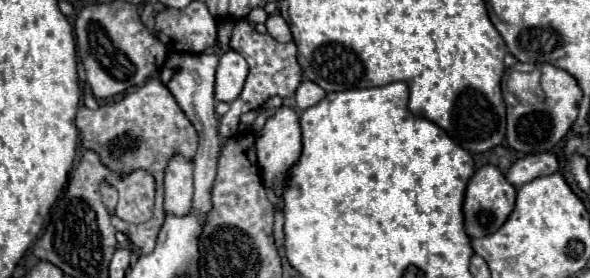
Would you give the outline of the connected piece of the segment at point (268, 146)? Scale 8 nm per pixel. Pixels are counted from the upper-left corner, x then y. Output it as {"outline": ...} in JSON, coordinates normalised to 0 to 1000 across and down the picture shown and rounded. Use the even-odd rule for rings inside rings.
{"outline":[[[475,381],[468,396],[468,410],[451,432],[447,460],[434,489],[434,554],[437,554],[441,626],[444,626],[447,655],[458,676],[461,676],[464,655],[471,655],[475,669],[481,669],[481,633],[485,633],[488,604],[495,604],[495,590],[502,590],[502,576],[508,568],[512,489],[508,489],[508,446],[505,446],[505,432],[508,424],[505,424],[505,410],[495,388]]]}

